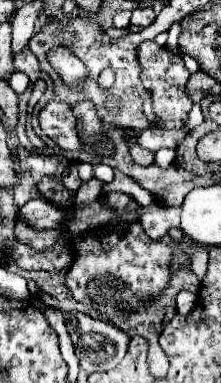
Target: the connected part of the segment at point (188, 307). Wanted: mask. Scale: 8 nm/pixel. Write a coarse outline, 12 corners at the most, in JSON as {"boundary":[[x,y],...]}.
{"boundary":[[184,292],[178,294],[176,312],[188,316],[198,296]]}

